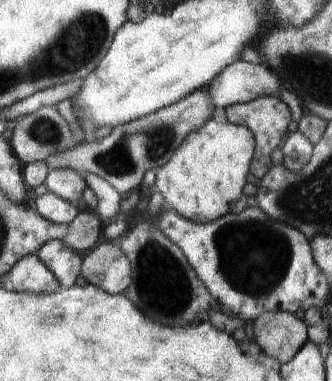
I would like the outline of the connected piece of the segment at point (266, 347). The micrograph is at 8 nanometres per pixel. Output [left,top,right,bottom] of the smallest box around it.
[254,312,308,363]

